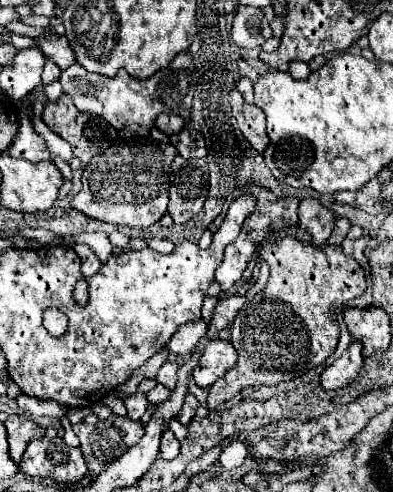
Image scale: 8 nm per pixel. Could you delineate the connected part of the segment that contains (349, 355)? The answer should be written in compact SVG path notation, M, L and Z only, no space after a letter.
M353 340L349 344L349 348L343 352L343 356L323 370L321 386L325 390L335 390L335 388L349 386L359 376L359 370L363 368L361 350L363 350L363 344Z

